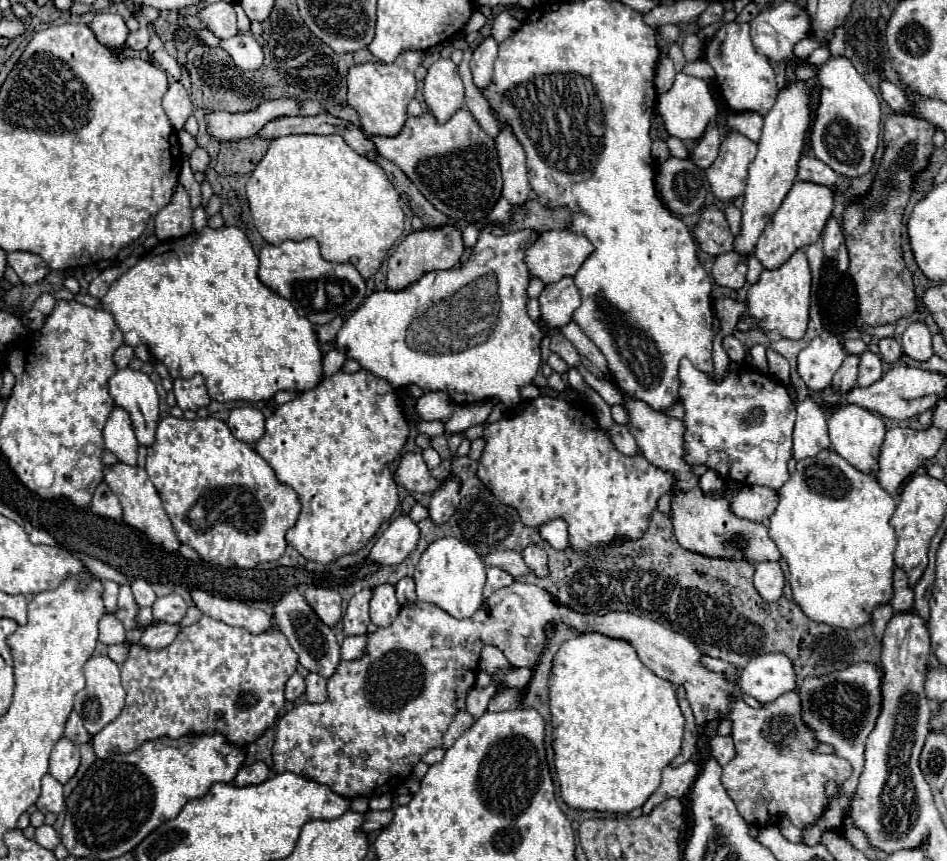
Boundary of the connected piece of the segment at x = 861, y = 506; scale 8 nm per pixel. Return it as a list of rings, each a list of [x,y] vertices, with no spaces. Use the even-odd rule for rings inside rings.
[[[832,448],[818,452],[814,458],[798,460],[796,470],[778,490],[778,496],[778,508],[770,516],[770,538],[788,562],[794,602],[808,618],[816,622],[848,630],[866,624],[872,610],[892,598],[896,534],[890,526],[890,518],[896,510],[894,496],[882,490],[876,478],[850,466]]]

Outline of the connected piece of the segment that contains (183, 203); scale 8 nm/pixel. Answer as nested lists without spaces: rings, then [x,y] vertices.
[[[176,186],[170,204],[156,214],[154,226],[158,240],[182,238],[192,230],[192,208],[184,186]]]

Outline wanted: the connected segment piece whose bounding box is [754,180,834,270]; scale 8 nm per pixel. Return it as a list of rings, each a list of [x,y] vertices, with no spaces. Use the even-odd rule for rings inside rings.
[[[798,180],[790,188],[790,192],[784,198],[782,206],[770,218],[768,226],[764,228],[764,232],[762,232],[762,236],[760,236],[760,240],[756,244],[754,256],[768,270],[774,270],[774,268],[782,266],[798,248],[810,246],[810,244],[814,244],[820,238],[822,228],[824,228],[826,220],[832,214],[832,208],[834,208],[834,192],[832,192],[830,186],[810,184],[810,182],[800,182]]]

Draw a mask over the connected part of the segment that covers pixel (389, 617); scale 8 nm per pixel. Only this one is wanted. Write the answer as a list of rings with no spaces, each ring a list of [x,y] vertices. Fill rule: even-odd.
[[[380,584],[372,588],[370,620],[376,626],[390,626],[398,616],[398,610],[400,610],[400,604],[396,600],[392,584]]]

